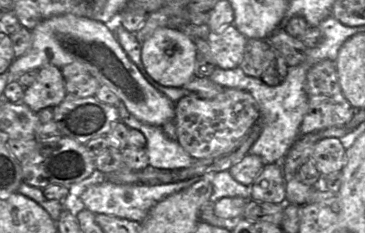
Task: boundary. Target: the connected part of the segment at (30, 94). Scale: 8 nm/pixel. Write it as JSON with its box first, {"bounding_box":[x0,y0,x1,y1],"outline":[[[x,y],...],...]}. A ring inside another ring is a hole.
{"bounding_box":[22,66,67,111],"outline":[[[45,66],[39,69],[35,81],[24,90],[22,102],[32,111],[56,107],[67,95],[61,69]]]}

